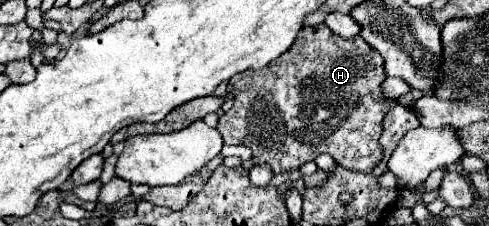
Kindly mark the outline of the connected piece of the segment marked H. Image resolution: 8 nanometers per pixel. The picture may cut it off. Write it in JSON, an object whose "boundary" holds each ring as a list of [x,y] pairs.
{"boundary":[[[325,24],[305,26],[297,34],[297,40],[289,52],[281,54],[273,64],[259,70],[249,70],[229,80],[233,88],[233,108],[219,118],[217,130],[225,144],[245,144],[253,152],[255,164],[269,164],[275,174],[315,160],[319,154],[329,152],[337,164],[369,174],[383,160],[383,148],[379,144],[381,122],[395,100],[389,100],[381,92],[381,84],[387,78],[381,54],[371,48],[361,36],[341,38]]]}

